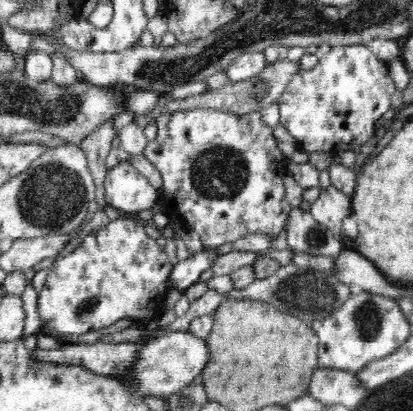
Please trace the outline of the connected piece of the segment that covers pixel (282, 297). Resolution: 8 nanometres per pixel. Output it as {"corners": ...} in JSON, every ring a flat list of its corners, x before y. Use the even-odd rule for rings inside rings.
{"corners":[[310,254,310,269,287,264,280,266,272,275,257,279,244,289,232,288,223,299,251,299,272,303,276,309,302,319,322,319,324,315,339,308,349,296,351,289,333,275,333,257]]}

